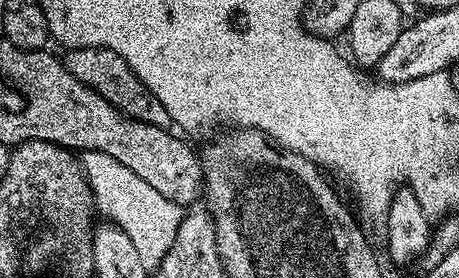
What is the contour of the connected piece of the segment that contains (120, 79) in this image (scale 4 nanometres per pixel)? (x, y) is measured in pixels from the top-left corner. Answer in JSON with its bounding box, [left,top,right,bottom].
[62,47,172,129]

